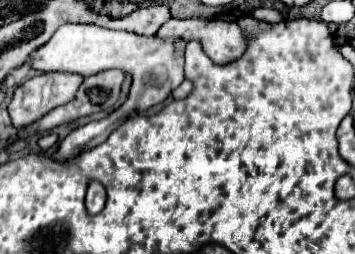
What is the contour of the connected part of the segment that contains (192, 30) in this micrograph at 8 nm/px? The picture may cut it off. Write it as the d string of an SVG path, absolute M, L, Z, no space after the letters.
M171 19L159 33L159 37L199 39L203 50L218 65L228 64L240 58L249 47L249 35L239 23L233 21L203 21L203 19Z

